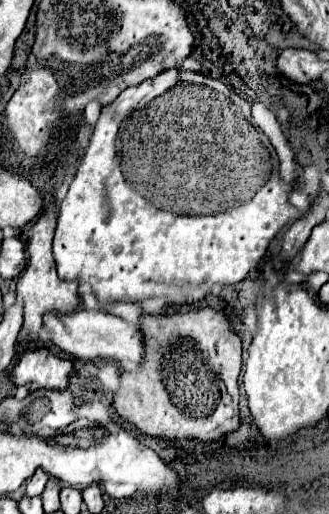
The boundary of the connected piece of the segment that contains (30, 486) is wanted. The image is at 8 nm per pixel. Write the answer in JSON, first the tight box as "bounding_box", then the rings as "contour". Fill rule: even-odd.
{"bounding_box":[25,469,49,497],"contour":[[[37,469],[37,473],[33,473],[33,477],[27,481],[27,489],[25,489],[25,495],[27,497],[35,497],[35,495],[41,495],[43,493],[43,487],[47,483],[49,475],[45,475],[43,469]]]}

